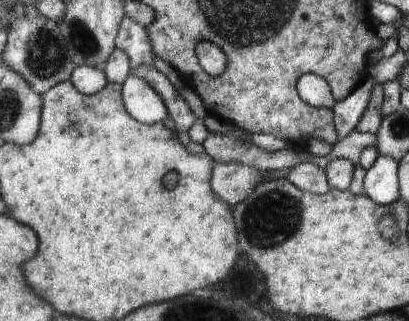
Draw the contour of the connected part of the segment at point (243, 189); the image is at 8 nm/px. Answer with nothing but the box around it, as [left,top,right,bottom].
[212,163,273,207]

